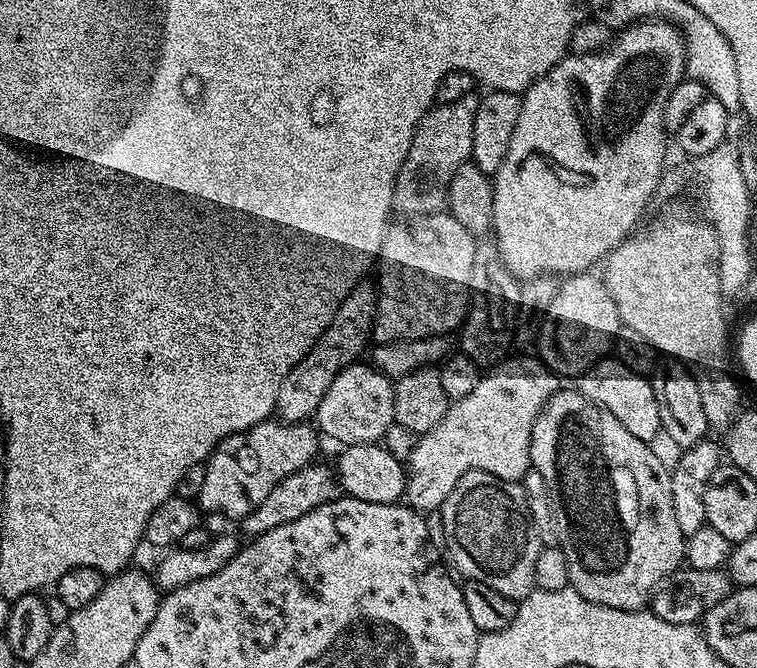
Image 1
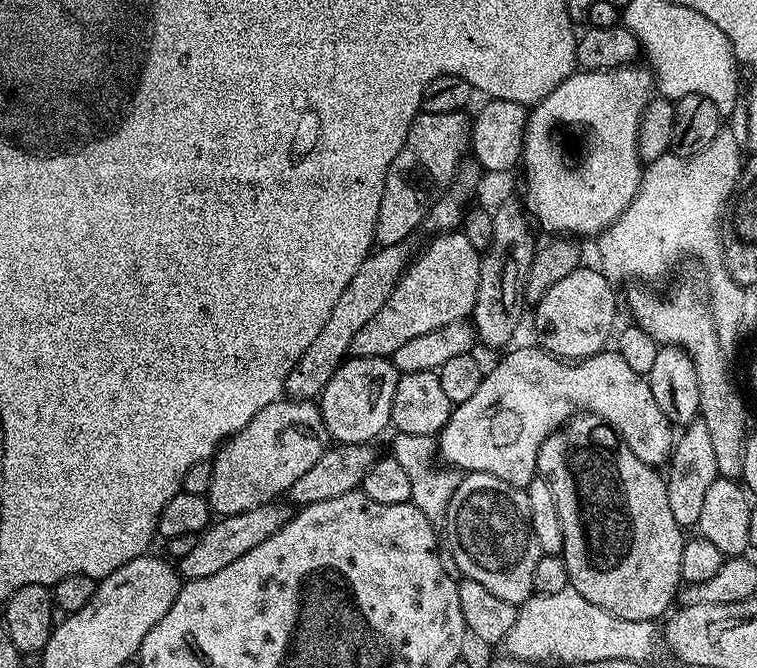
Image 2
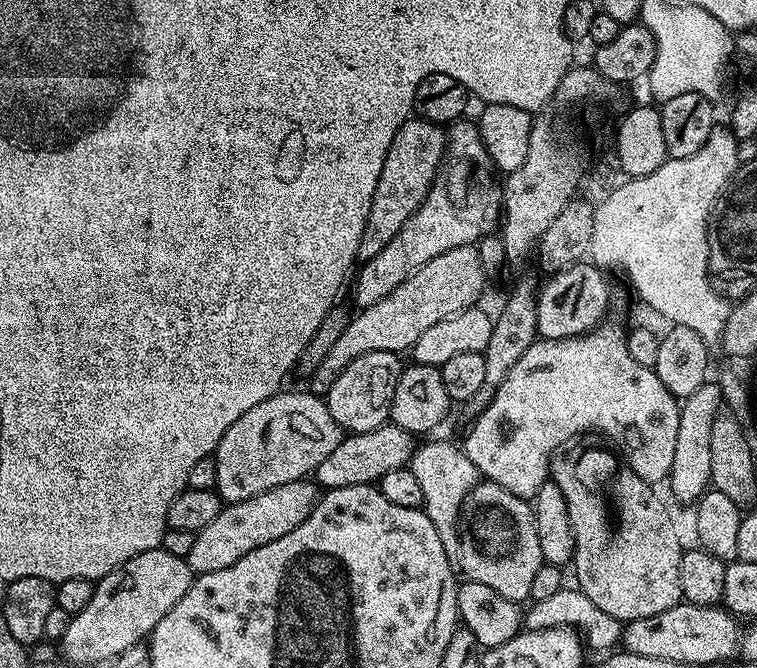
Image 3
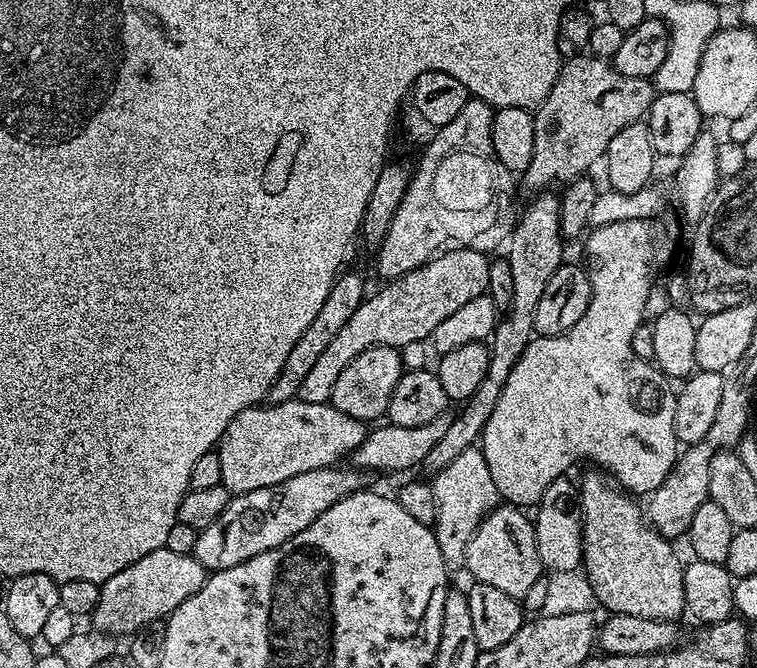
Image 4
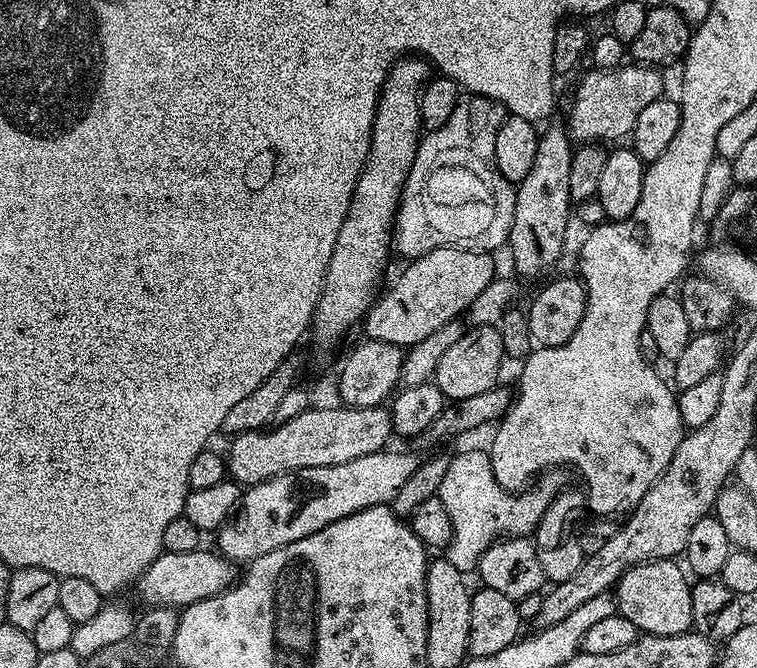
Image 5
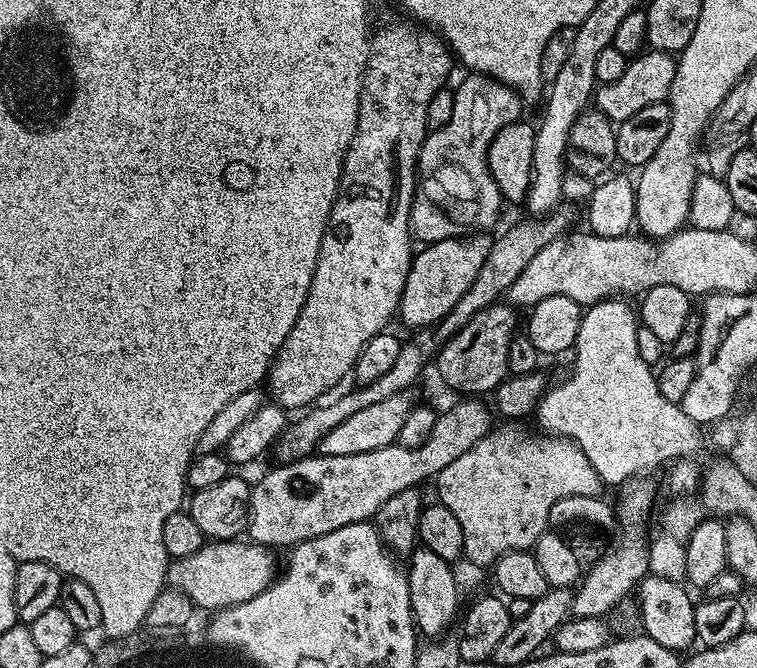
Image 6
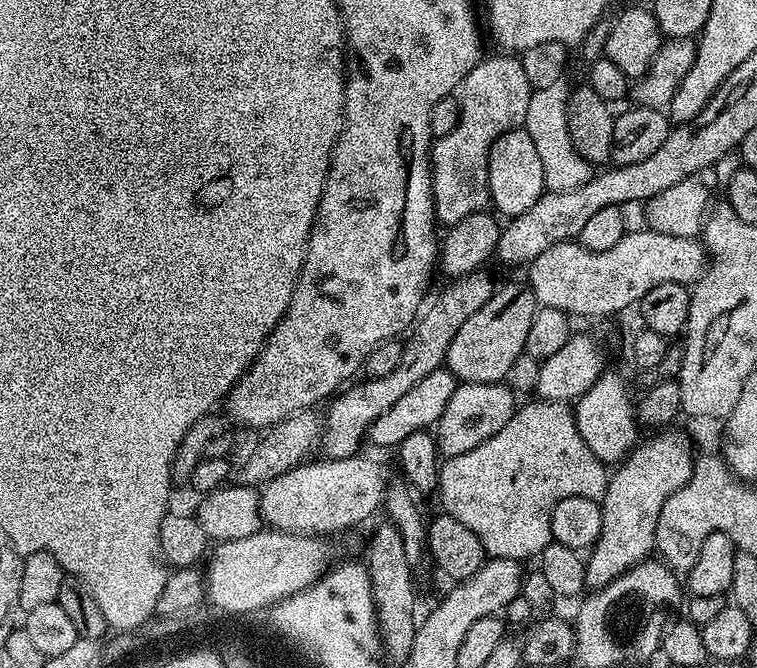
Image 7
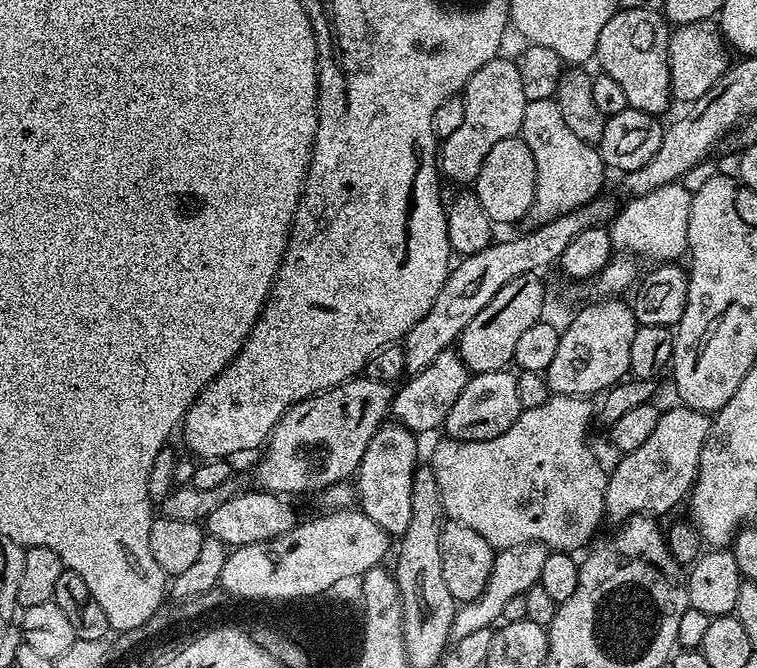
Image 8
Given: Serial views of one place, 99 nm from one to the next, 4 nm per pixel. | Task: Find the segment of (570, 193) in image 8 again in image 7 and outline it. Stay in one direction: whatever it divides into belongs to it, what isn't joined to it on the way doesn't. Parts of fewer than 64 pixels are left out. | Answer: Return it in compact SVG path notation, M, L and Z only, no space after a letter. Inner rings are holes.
M566 74L558 77L549 87L533 90L524 119L524 129L533 139L542 162L544 187L550 192L578 190L578 186L582 186L594 175L593 165L587 164L582 154L574 150L567 130L566 110L571 91L572 83L570 84L569 75Z

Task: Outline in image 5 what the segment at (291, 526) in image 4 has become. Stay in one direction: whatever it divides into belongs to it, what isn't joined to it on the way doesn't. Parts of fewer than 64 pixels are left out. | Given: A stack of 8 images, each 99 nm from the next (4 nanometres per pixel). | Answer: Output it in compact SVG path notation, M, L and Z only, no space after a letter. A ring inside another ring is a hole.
M388 451L366 454L338 466L294 470L251 485L243 493L236 511L215 533L219 555L233 562L251 562L262 554L270 554L270 550L298 542L298 538L318 534L318 530L330 526L330 522L338 522L338 518L346 518L370 506L388 504L421 461L421 457L412 452Z

